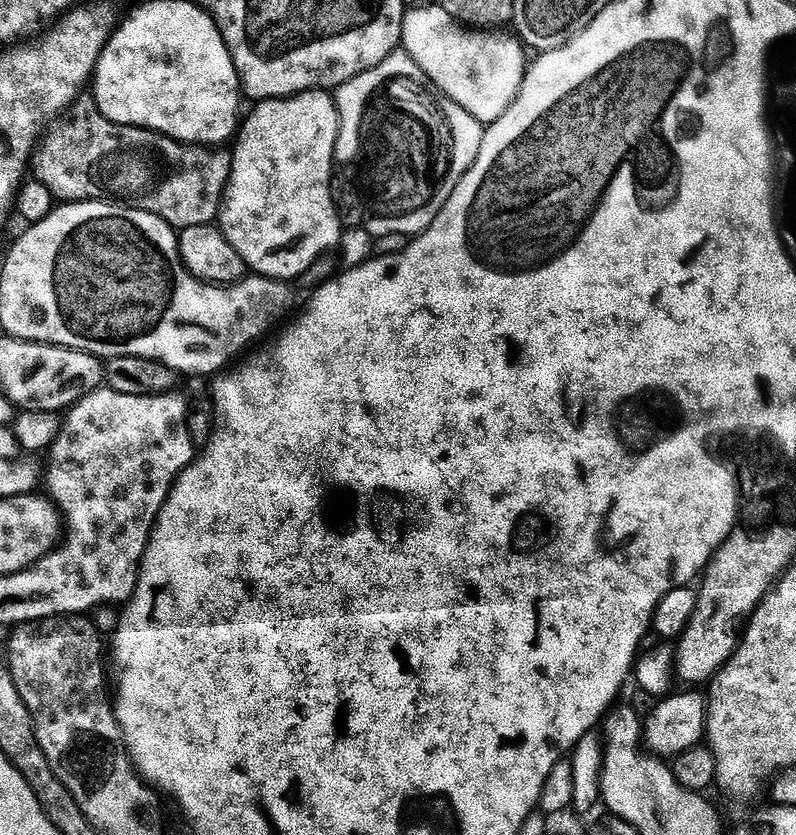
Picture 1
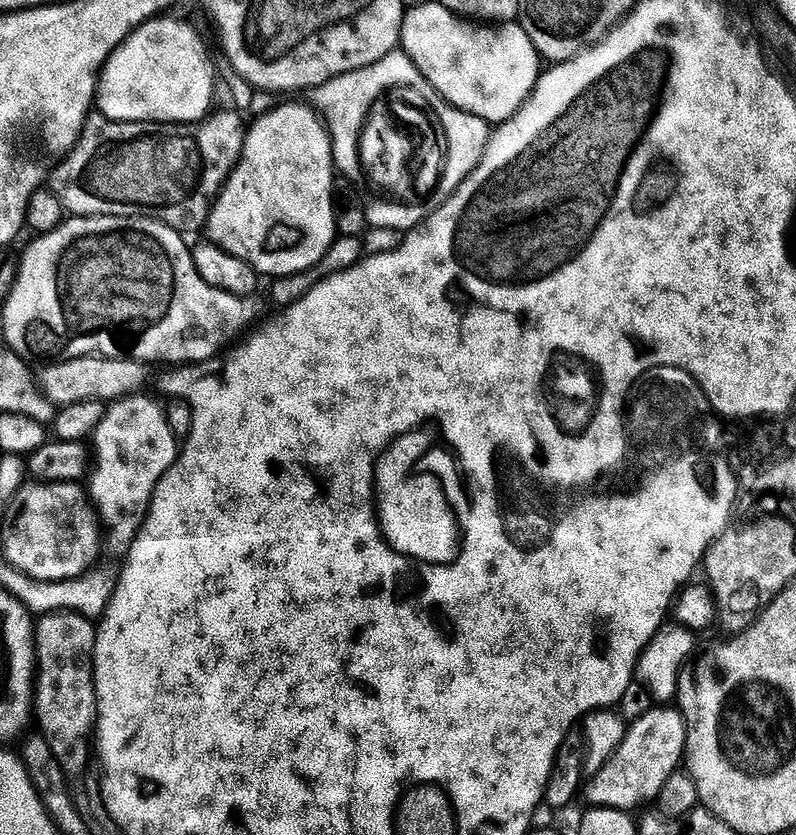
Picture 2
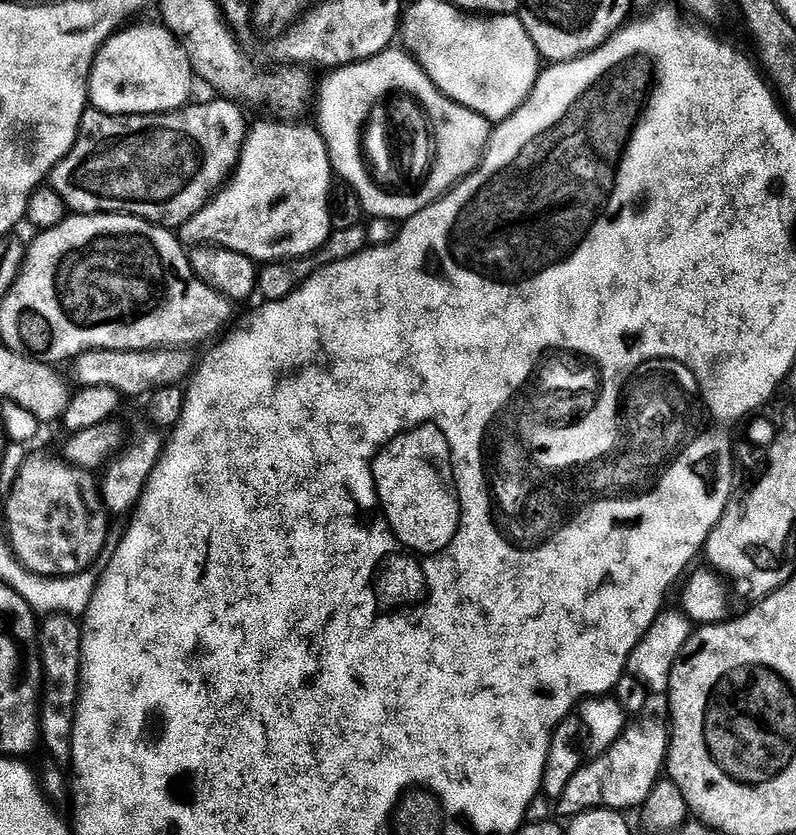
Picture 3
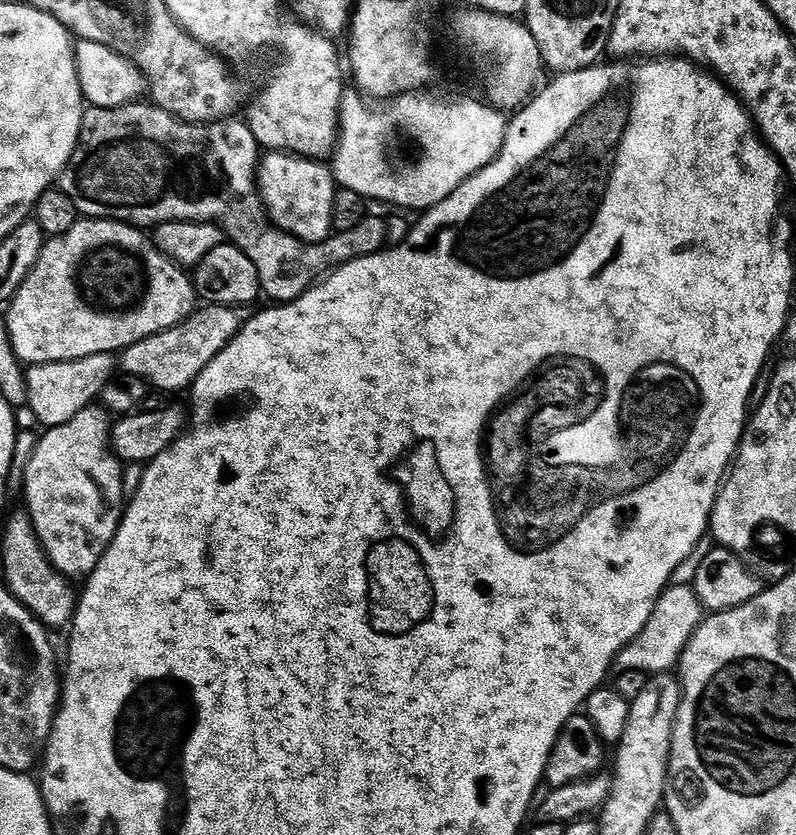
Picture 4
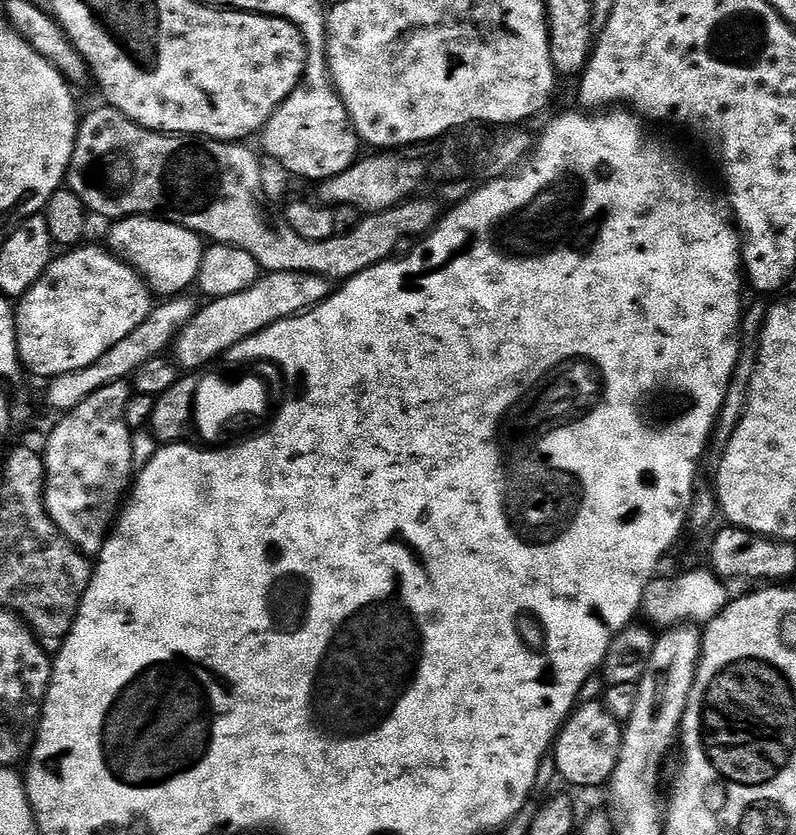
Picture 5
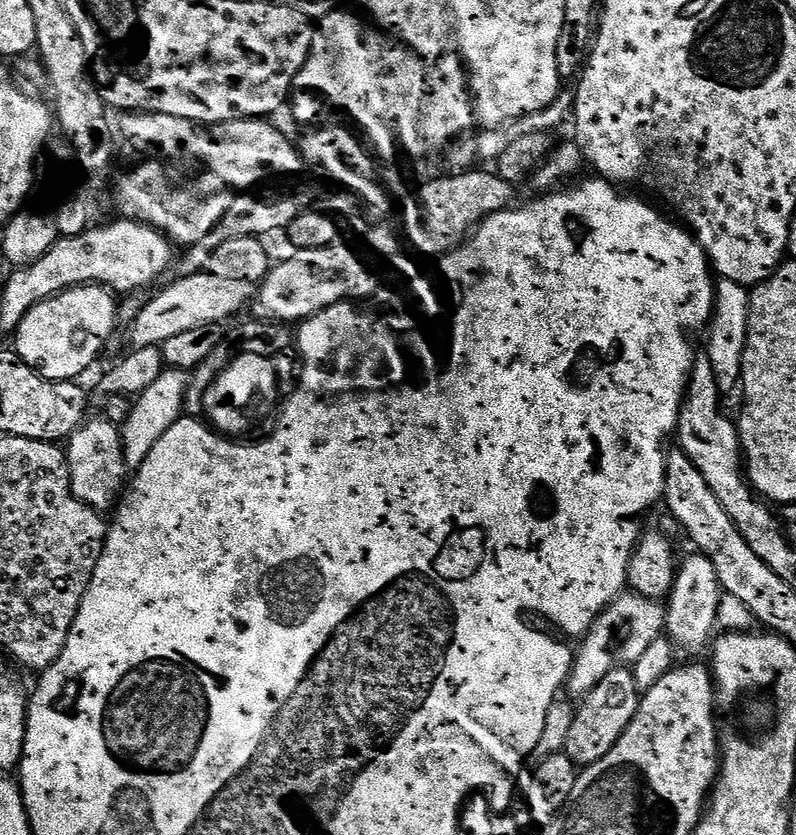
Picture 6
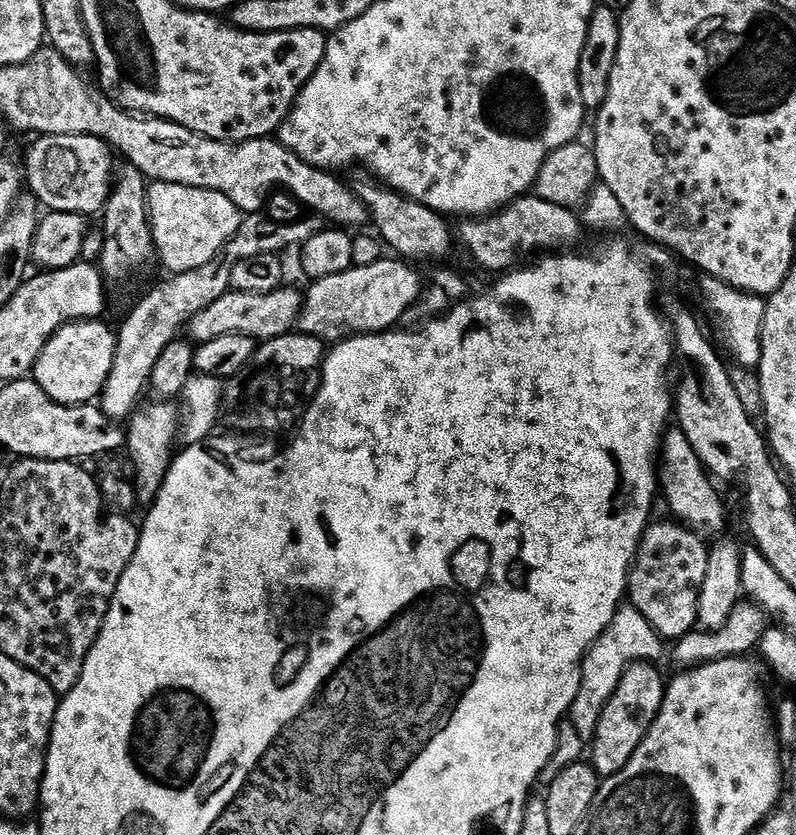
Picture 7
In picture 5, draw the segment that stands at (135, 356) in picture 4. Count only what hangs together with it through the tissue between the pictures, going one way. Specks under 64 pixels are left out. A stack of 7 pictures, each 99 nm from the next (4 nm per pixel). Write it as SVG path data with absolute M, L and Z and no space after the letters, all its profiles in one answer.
M269 272L261 275L254 286L242 294L230 294L221 300L212 300L195 319L180 332L174 345L176 360L184 370L204 370L211 360L223 357L246 338L257 336L262 330L278 322L299 316L330 295L329 281L322 276L307 276L304 272Z

